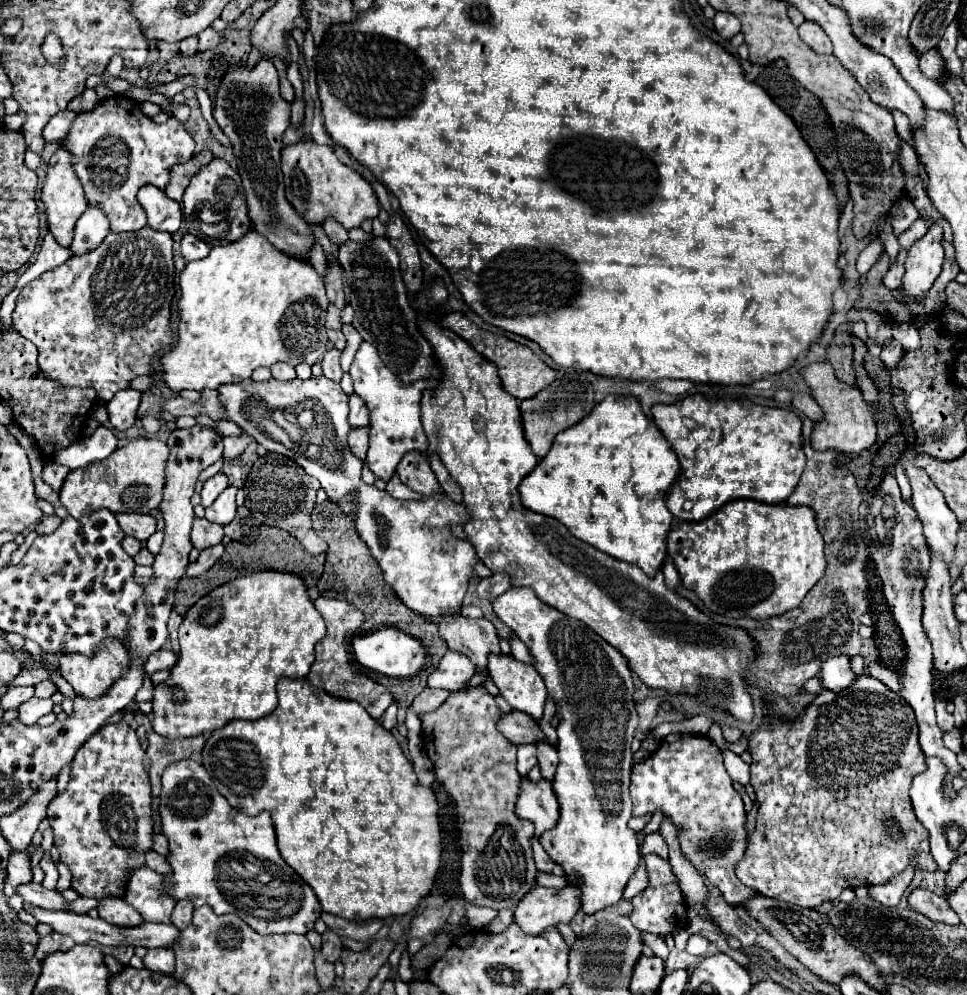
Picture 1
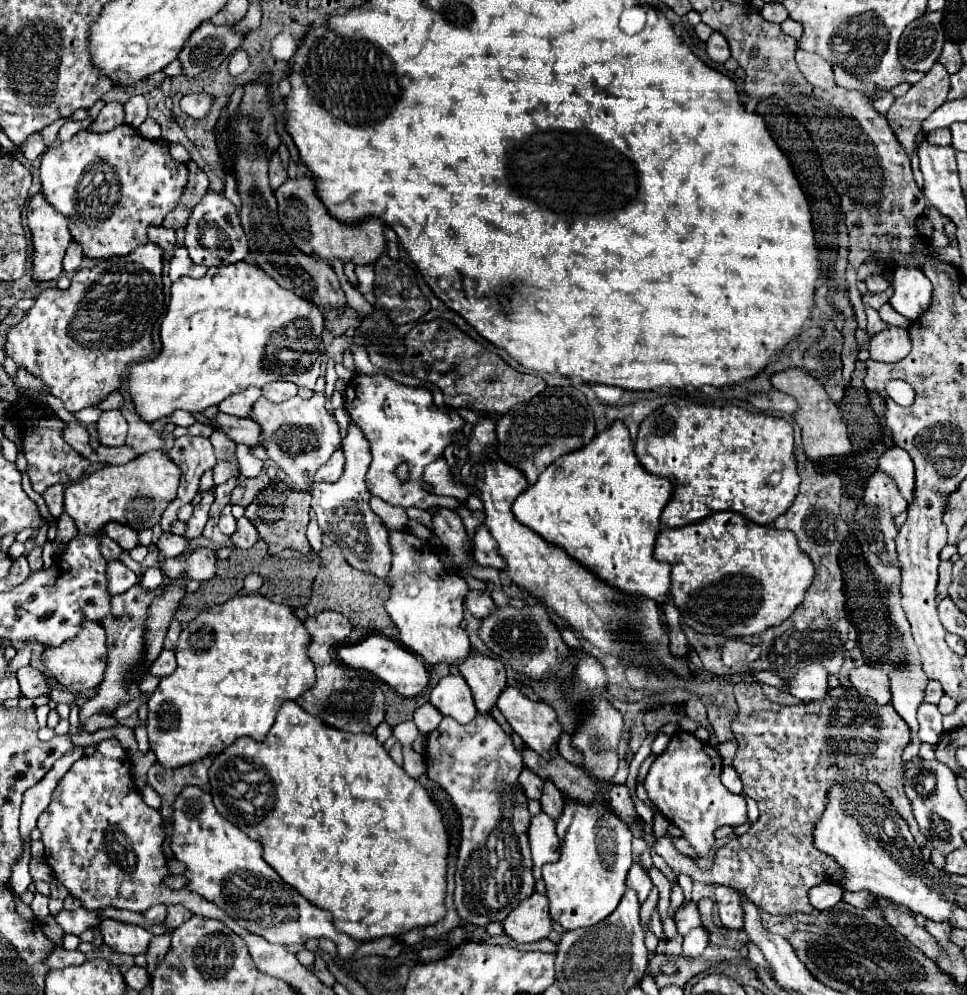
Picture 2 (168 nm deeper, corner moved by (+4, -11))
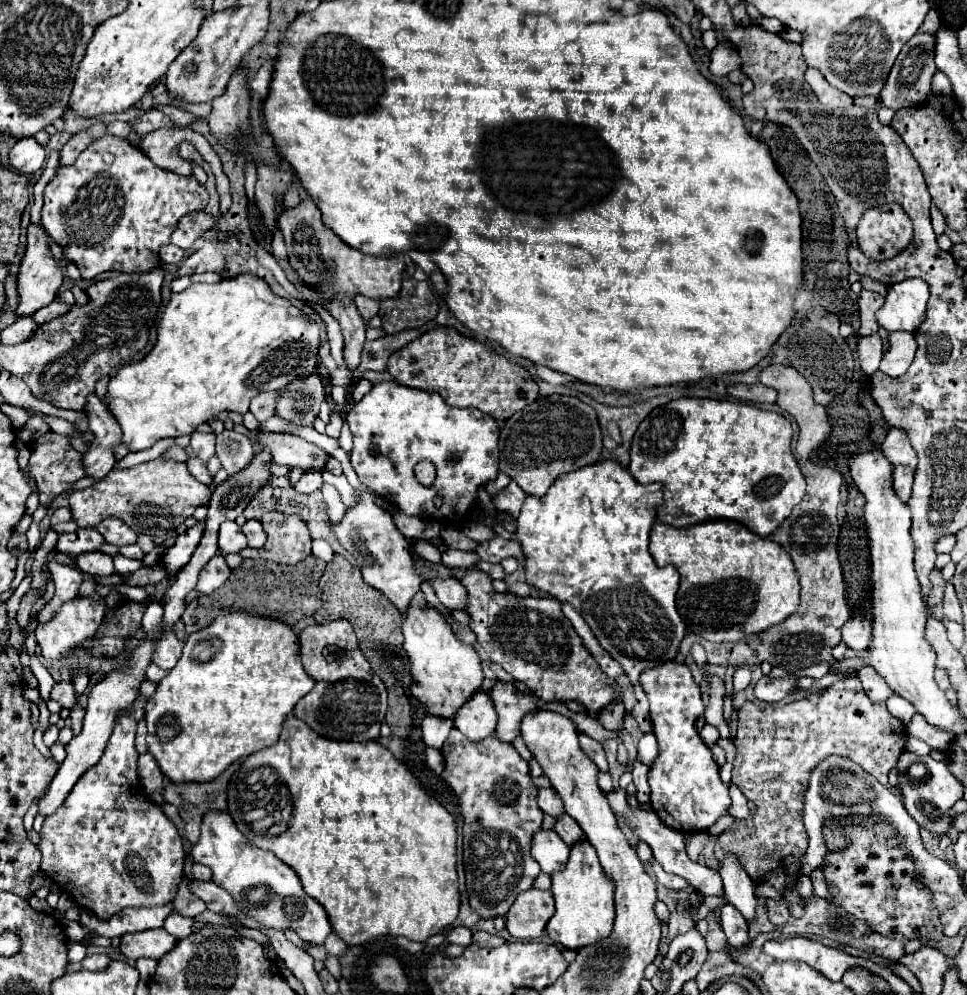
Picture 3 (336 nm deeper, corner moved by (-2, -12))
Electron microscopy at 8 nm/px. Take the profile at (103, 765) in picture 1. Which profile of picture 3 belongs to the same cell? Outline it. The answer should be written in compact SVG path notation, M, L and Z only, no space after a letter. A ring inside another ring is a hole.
M131 714L117 716L113 734L107 740L107 748L101 760L77 780L63 806L45 818L39 832L41 840L37 848L43 854L41 870L67 894L71 894L81 908L101 920L109 920L113 914L127 906L163 906L173 902L179 884L179 870L183 868L185 860L179 830L159 806L151 804L139 786L139 754L135 750L135 730L137 720Z

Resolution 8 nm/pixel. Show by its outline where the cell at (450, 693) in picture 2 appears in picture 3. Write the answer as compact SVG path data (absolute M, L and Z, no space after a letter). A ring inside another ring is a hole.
M483 690L477 692L471 700L467 700L461 706L461 712L457 712L455 728L461 730L471 742L481 742L487 736L495 732L497 726L497 712L493 706L493 700Z

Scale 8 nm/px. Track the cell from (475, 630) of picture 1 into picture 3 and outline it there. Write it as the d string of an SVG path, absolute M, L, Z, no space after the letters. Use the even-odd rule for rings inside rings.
M497 682L489 694L499 714L495 736L503 742L513 742L521 732L521 720L527 714L539 710L535 700L527 700L521 693L523 692L513 688L513 684Z

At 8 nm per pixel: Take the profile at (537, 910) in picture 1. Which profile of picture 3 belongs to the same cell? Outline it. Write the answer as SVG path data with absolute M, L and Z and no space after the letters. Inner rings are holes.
M529 888L517 896L505 916L505 928L513 938L535 940L543 934L545 924L555 912L549 890Z

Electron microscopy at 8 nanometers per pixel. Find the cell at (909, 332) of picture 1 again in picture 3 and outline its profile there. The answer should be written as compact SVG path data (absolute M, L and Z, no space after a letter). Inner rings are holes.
M877 334L867 336L863 340L857 340L857 354L859 354L859 362L861 362L861 370L867 376L873 376L873 372L879 370L879 362L881 362L881 338Z

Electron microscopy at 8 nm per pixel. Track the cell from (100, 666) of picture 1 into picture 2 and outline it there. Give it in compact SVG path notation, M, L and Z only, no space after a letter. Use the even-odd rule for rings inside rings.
M85 623L83 631L75 639L69 639L67 643L63 643L59 647L49 647L43 653L43 661L45 661L45 667L49 669L51 677L57 683L61 683L71 693L81 693L87 689L95 689L103 681L103 675L107 669L107 653L109 651L107 651L103 627L97 623Z

